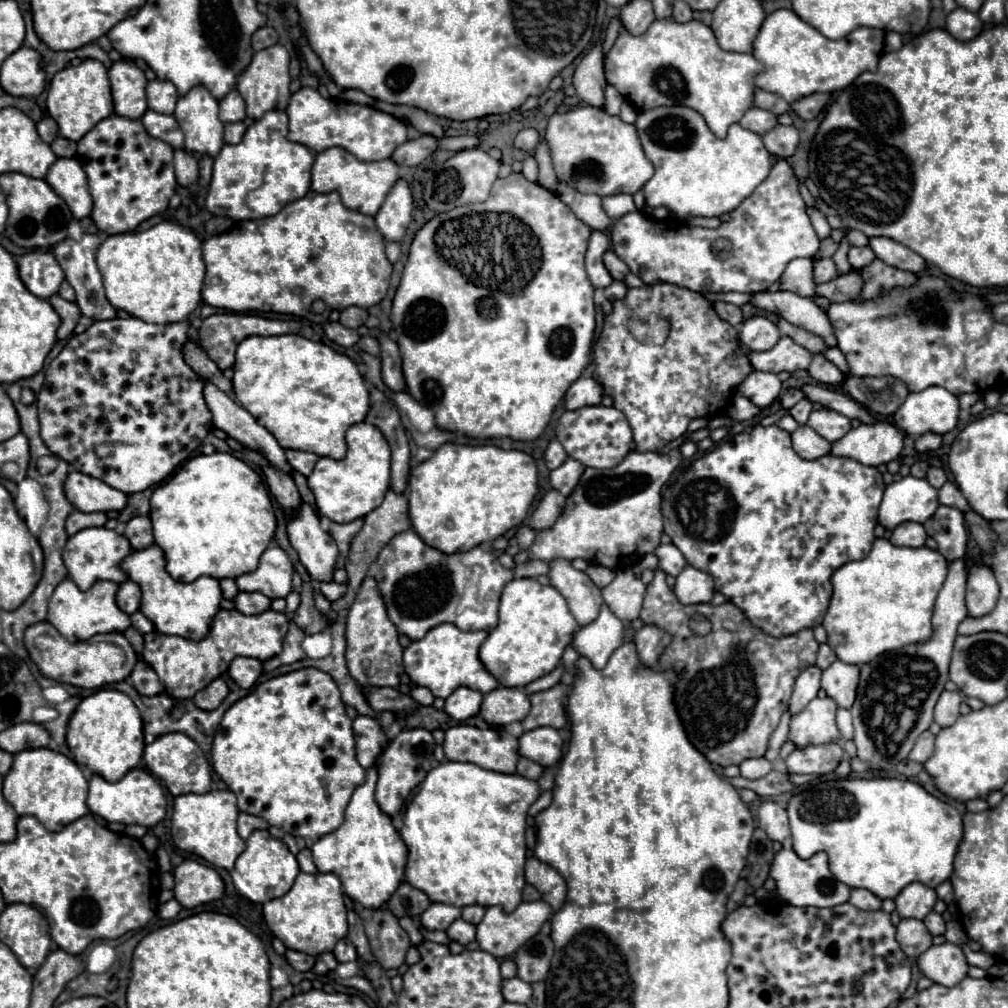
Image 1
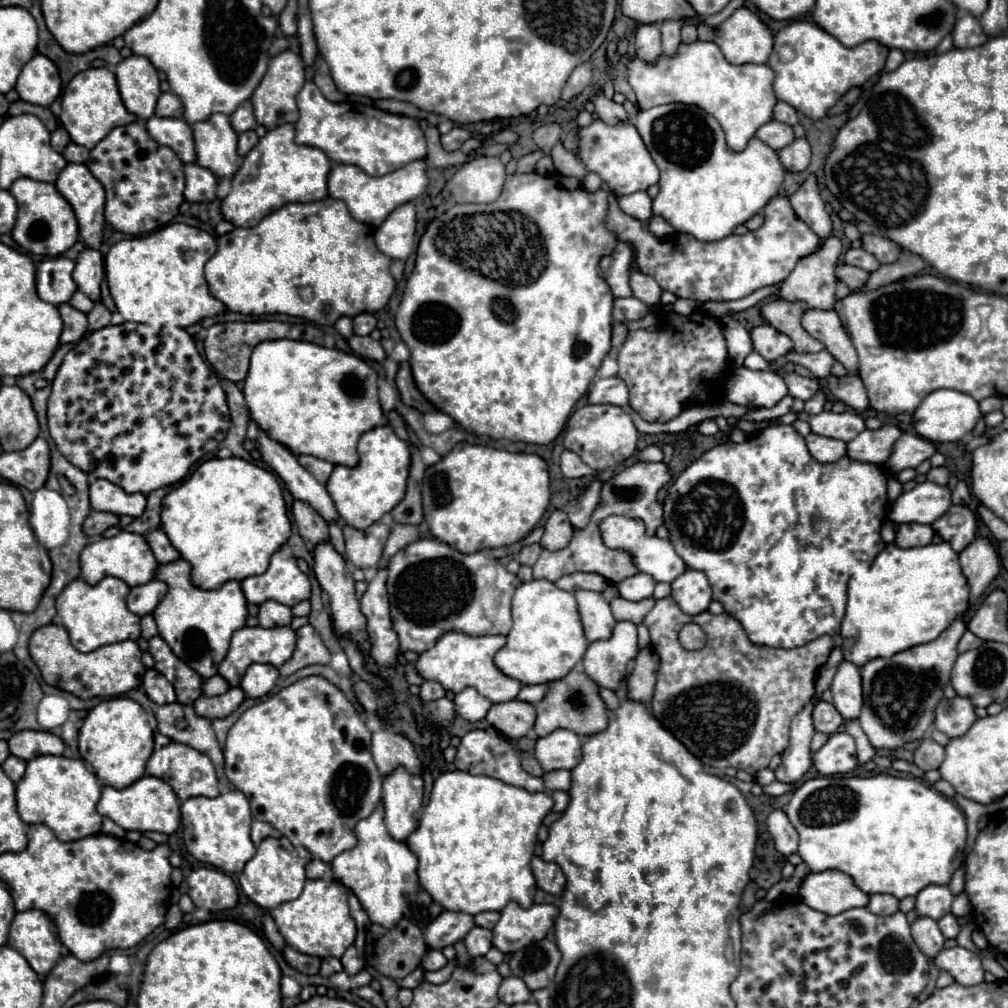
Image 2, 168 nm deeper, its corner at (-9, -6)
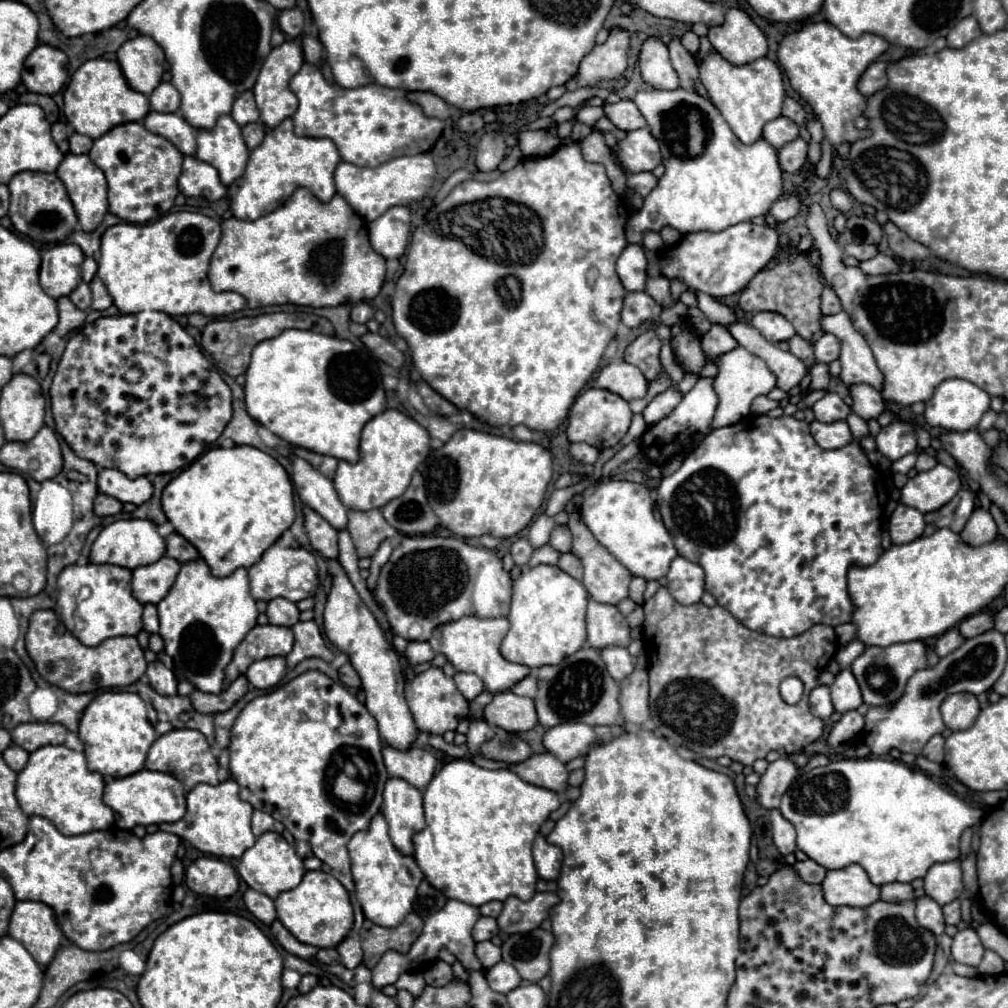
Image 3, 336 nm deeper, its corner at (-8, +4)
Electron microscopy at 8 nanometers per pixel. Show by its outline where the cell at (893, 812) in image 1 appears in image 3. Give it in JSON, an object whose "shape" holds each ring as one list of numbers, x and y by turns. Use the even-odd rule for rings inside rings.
{"shape":[[879,757,839,759,825,767,805,771,785,791,779,811,789,823,793,823,797,831,797,847,809,859,825,869,843,869,851,863,859,863,875,885,893,881,911,883,913,879,925,877,931,865,957,859,963,831,981,823,981,817,985,815,983,809,967,805,965,799,949,793,921,769]]}

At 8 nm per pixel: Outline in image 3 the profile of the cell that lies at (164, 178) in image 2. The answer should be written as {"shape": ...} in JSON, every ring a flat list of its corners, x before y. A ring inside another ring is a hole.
{"shape":[[123,123,99,137,89,157,105,173,109,183,109,209,129,223,147,223,165,215,179,193,177,179,183,155,161,135,153,135,143,123]]}

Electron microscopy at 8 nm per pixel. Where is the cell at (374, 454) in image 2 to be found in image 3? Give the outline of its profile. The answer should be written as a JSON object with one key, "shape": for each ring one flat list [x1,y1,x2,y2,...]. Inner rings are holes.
{"shape":[[387,409,363,427,359,451,359,463,339,461,333,483,345,507,369,511,375,507,383,507,385,503,405,493,413,473,419,469,419,465,425,461,429,453,429,433,401,411]]}

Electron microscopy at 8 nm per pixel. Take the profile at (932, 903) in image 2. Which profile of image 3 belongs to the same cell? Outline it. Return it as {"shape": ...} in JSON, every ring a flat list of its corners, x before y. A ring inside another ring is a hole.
{"shape":[[961,861,937,863,925,875,925,893,933,897,939,905,947,905,961,897,963,893,963,873]]}

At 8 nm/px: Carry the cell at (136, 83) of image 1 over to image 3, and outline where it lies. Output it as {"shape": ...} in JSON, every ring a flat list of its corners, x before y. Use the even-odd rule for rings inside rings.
{"shape":[[151,37,127,39,117,51,117,61,133,89,149,95,161,83,165,53]]}

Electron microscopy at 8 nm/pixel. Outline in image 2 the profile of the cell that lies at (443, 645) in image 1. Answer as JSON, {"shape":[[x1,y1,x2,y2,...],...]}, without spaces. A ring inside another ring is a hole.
{"shape":[[450,631,442,635,436,645,428,651,424,651,418,661,414,663,418,675,422,679,438,681,446,691,450,693,460,693,464,687,474,687,480,695,490,699,492,703,504,703,516,699,518,691,522,685,516,679,506,677,496,665,494,665,494,655,500,647,504,647,506,637,504,635,484,635,484,637,470,637,466,633]]}

